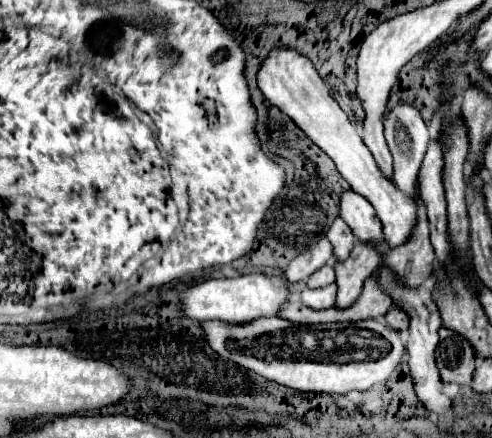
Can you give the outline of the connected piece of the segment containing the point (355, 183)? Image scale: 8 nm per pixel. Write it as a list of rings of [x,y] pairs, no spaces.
[[[294,49],[272,51],[258,71],[258,87],[274,107],[286,113],[336,163],[340,175],[350,183],[350,187],[374,205],[376,215],[382,221],[384,241],[388,249],[408,243],[418,221],[416,201],[410,199],[406,193],[400,193],[392,179],[384,177],[370,149],[360,139],[348,115],[340,109],[338,101],[330,95],[328,85],[322,81],[310,59]]]

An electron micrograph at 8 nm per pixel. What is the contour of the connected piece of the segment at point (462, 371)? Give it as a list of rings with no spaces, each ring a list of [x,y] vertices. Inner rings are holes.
[[[440,327],[440,343],[436,347],[436,363],[444,383],[470,385],[476,369],[476,351],[466,337],[452,329]]]

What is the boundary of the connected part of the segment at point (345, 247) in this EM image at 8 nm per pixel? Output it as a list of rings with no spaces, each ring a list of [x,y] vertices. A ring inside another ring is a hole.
[[[342,217],[334,219],[334,223],[328,229],[326,237],[334,245],[334,257],[336,259],[346,259],[350,249],[354,247],[354,233],[352,233],[352,229],[348,229],[348,225],[342,221]]]

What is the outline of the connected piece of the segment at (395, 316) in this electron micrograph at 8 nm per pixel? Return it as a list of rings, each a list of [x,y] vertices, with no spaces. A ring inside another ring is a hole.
[[[392,307],[388,313],[386,313],[386,323],[392,327],[392,329],[398,329],[398,331],[406,331],[408,329],[408,323],[410,323],[410,317],[406,311],[398,309],[398,307]]]

